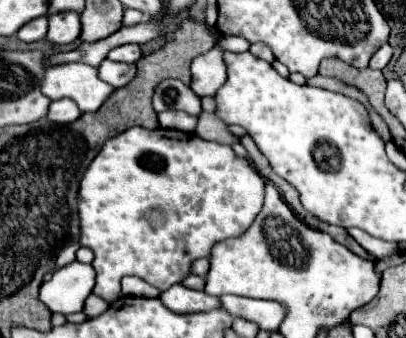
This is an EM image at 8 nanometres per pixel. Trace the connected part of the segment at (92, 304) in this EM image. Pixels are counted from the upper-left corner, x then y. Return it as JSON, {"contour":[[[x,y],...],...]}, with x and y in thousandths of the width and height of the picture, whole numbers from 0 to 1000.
{"contour":[[[222,870],[222,876],[212,882],[212,899],[207,899],[207,917],[202,917],[202,923],[212,929],[212,941],[236,941],[236,935],[246,935],[261,911],[266,911],[266,899],[251,893],[251,882]]]}

